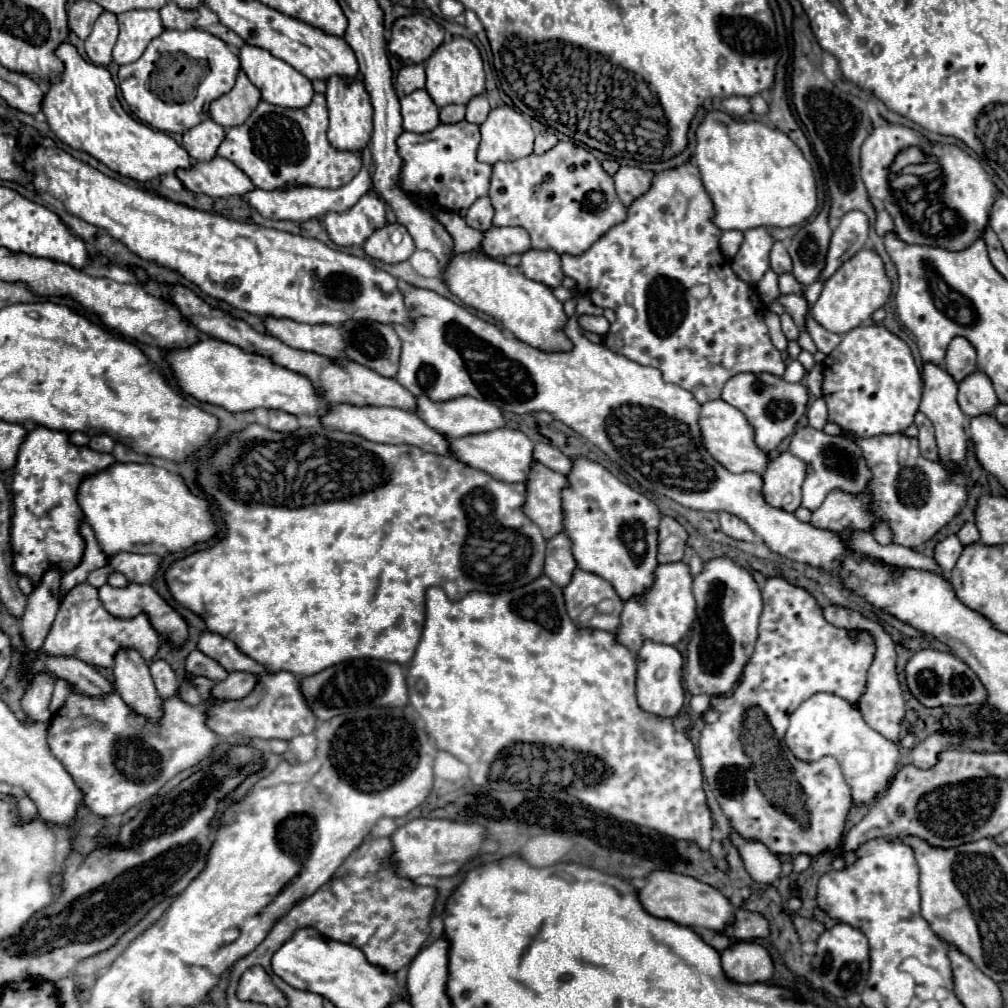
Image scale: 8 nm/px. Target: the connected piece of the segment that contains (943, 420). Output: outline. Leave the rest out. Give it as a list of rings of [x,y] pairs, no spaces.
[[[930,363],[924,365],[924,395],[922,395],[920,411],[936,427],[936,443],[938,443],[940,457],[942,457],[942,463],[948,473],[950,473],[948,465],[964,465],[966,463],[966,431],[964,431],[966,417],[956,403],[956,393],[958,393],[958,385],[944,367],[930,365]]]

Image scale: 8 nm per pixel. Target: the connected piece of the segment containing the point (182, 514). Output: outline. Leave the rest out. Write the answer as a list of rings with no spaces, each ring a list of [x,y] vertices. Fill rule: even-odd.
[[[114,463],[86,477],[78,489],[78,503],[92,527],[100,549],[112,557],[120,551],[156,553],[160,557],[208,543],[218,535],[208,499],[190,491],[186,481],[172,471],[150,463]]]

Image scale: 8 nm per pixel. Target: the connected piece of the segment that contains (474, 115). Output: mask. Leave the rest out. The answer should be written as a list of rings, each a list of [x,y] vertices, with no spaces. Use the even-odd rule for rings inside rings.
[[[478,95],[476,99],[470,99],[470,103],[466,105],[466,121],[480,125],[488,117],[488,111],[490,111],[488,97],[486,95]]]

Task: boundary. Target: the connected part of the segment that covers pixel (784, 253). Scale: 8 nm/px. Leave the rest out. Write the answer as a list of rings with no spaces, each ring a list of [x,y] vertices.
[[[776,241],[770,253],[770,269],[776,271],[778,275],[782,273],[790,273],[792,271],[792,259],[788,255],[788,249],[782,241]]]

